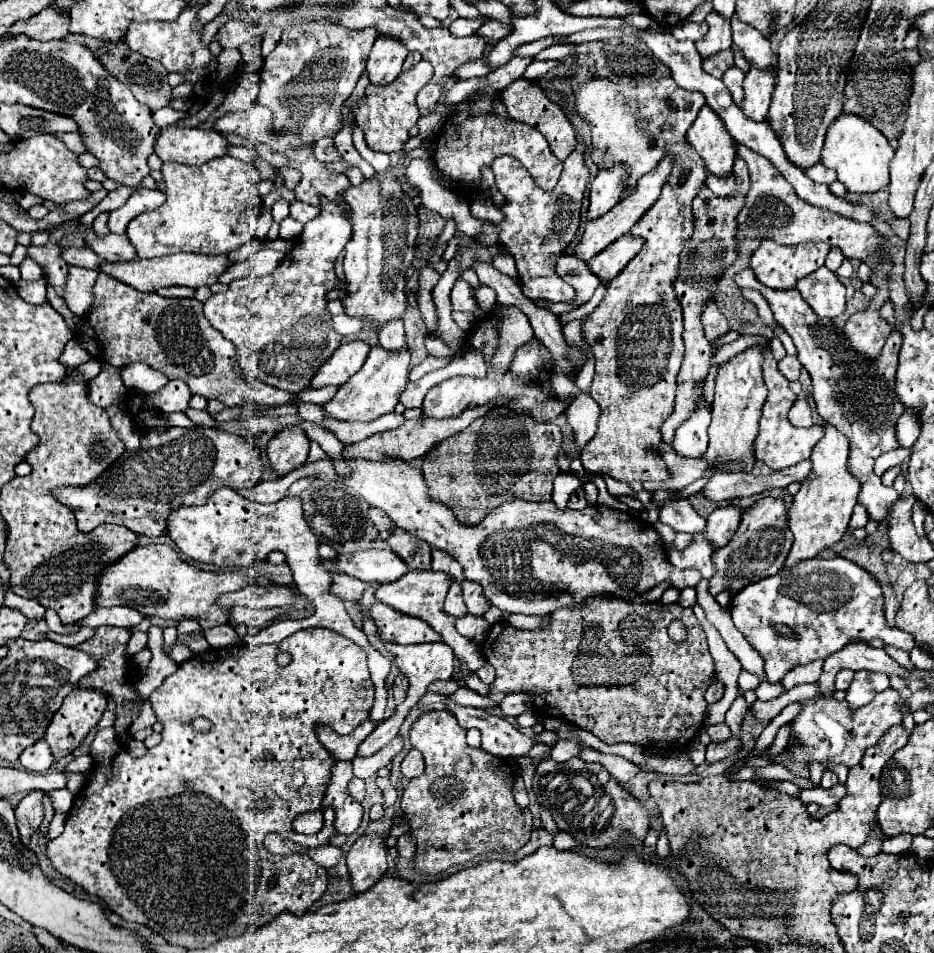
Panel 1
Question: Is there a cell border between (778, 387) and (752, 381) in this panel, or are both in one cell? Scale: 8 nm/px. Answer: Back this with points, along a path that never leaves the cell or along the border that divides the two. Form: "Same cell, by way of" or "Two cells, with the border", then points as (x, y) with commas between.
Two cells, with the border (756, 460), (754, 441), (758, 434), (758, 423), (763, 404), (768, 400), (768, 388), (762, 375), (762, 367), (764, 349), (769, 347)

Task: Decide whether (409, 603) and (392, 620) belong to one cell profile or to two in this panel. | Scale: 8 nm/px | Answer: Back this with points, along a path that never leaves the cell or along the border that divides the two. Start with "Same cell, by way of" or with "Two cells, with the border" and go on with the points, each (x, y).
Two cells, with the border (377, 602), (382, 602), (388, 607), (394, 608), (397, 612), (407, 614), (407, 616), (420, 618), (435, 632), (440, 634), (441, 640)

